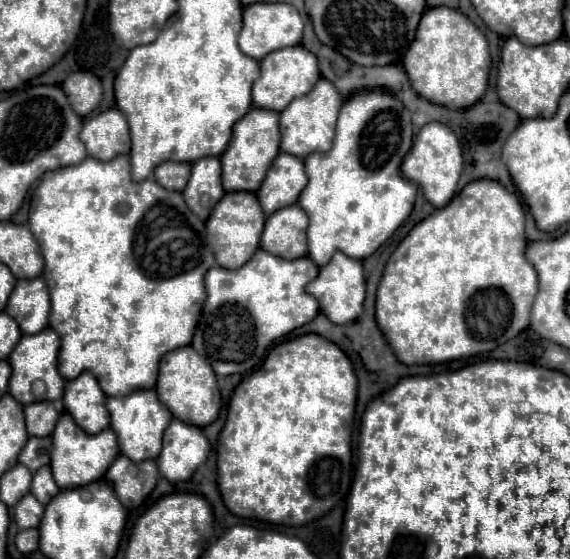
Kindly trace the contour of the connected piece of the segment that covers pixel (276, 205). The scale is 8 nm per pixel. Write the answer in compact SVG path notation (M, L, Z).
M280 153L256 195L262 205L262 211L270 215L286 205L294 205L298 201L298 193L304 187L306 187L304 161L294 155Z

